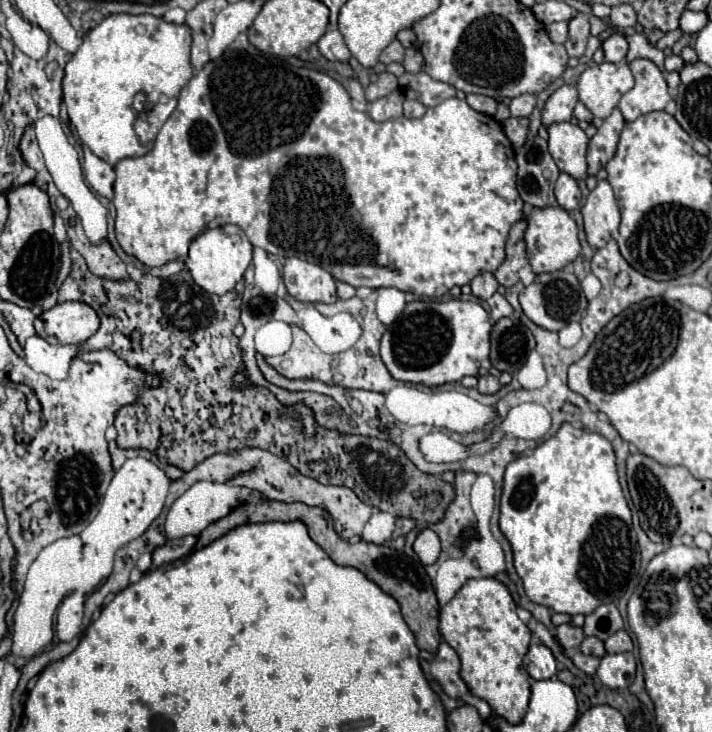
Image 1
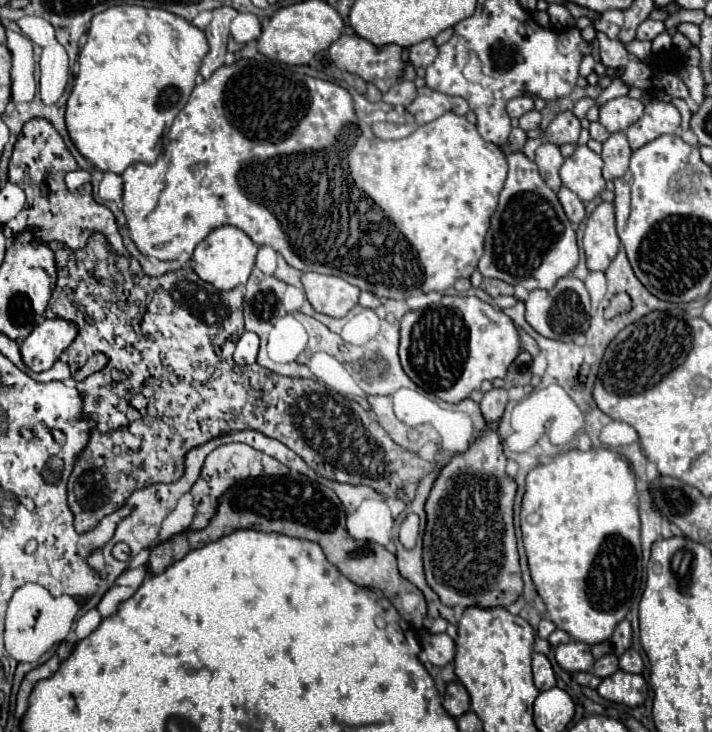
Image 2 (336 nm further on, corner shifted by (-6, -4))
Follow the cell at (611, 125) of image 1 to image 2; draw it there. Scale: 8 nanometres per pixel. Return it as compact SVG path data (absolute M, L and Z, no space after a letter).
M614 133L604 141L604 149L602 149L602 161L604 161L604 179L616 179L622 177L628 171L628 163L630 163L630 145L626 135Z

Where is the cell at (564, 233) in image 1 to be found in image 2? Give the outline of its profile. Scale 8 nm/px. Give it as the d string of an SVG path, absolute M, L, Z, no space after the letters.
M510 153L508 155L508 179L504 189L500 191L498 207L490 219L490 229L484 239L484 255L478 263L478 269L488 279L500 279L510 285L522 285L524 289L546 289L550 291L560 277L572 273L578 265L578 243L572 223L564 215L564 209L554 191L544 183L540 171L534 161L528 161L524 153Z

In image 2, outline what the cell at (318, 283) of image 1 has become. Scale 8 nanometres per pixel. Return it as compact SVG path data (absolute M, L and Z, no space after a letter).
M304 273L302 285L310 305L324 315L344 317L356 303L360 289L334 275Z

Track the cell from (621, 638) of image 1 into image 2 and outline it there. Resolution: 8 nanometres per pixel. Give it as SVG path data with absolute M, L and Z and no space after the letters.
M628 649L628 651L620 657L620 669L626 671L626 673L642 673L642 669L644 669L642 657L640 657L634 649Z

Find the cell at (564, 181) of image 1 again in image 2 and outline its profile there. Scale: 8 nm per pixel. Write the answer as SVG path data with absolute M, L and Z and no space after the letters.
M562 187L560 191L558 191L558 199L560 199L560 203L562 203L562 207L564 207L564 211L566 211L566 215L568 215L568 219L572 221L572 223L580 223L584 217L586 217L586 213L584 213L584 203L578 199L578 195L576 193L572 193L570 189L566 189L566 187Z

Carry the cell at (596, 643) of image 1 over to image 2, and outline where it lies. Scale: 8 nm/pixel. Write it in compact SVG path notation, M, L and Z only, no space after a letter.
M604 655L602 659L598 659L594 663L594 669L592 669L592 673L602 679L616 673L616 671L618 671L618 657L616 655Z

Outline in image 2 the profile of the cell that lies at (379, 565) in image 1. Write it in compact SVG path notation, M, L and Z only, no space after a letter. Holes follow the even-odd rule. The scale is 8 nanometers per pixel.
M290 471L288 475L280 475L280 477L244 479L236 485L232 485L218 499L218 509L206 529L182 531L182 533L174 535L172 539L156 545L150 551L146 567L148 567L148 571L152 571L152 575L162 573L168 565L182 559L188 551L204 547L206 543L212 543L224 535L230 535L236 529L258 529L258 531L266 531L266 533L284 533L290 537L308 539L308 541L318 543L322 547L322 551L326 553L326 559L344 577L348 577L352 583L356 583L360 587L372 587L372 589L382 591L384 597L392 601L392 605L402 613L402 617L408 623L412 623L414 627L422 627L422 621L426 617L424 595L418 591L416 585L412 585L398 573L396 557L386 547L382 547L378 543L350 539L346 525L344 525L344 517L340 513L344 513L344 507L342 507L342 501L334 495L334 491L330 491L328 487L322 487L320 483L312 481L310 477L306 477L298 471ZM404 597L410 597L416 603L416 607L410 611L402 609Z

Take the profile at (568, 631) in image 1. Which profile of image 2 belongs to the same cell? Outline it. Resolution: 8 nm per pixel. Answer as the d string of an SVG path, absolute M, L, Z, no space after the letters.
M570 641L566 645L556 647L556 663L568 673L590 671L594 665L594 657L590 653L590 645Z

